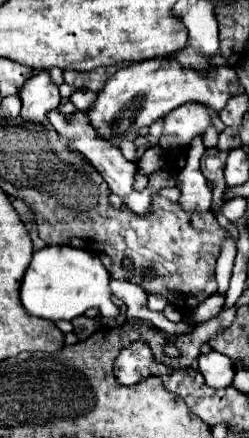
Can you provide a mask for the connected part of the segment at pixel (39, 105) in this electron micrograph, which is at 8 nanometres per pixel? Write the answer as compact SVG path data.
M34 71L32 79L26 79L24 87L20 87L22 97L22 113L28 121L46 123L46 113L60 105L58 85L50 79L48 71Z

